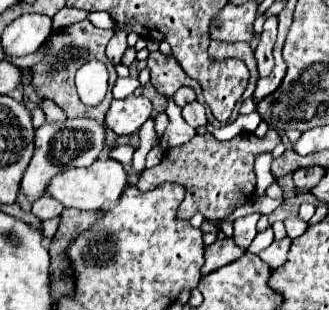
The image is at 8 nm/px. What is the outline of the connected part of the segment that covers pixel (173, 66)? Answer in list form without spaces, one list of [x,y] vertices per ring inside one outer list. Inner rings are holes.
[[[152,52],[148,56],[148,70],[150,70],[150,84],[164,98],[170,98],[182,86],[190,86],[196,92],[196,100],[200,104],[204,104],[200,84],[196,80],[190,80],[188,74],[184,74],[180,64],[172,56],[164,56],[160,52]]]

